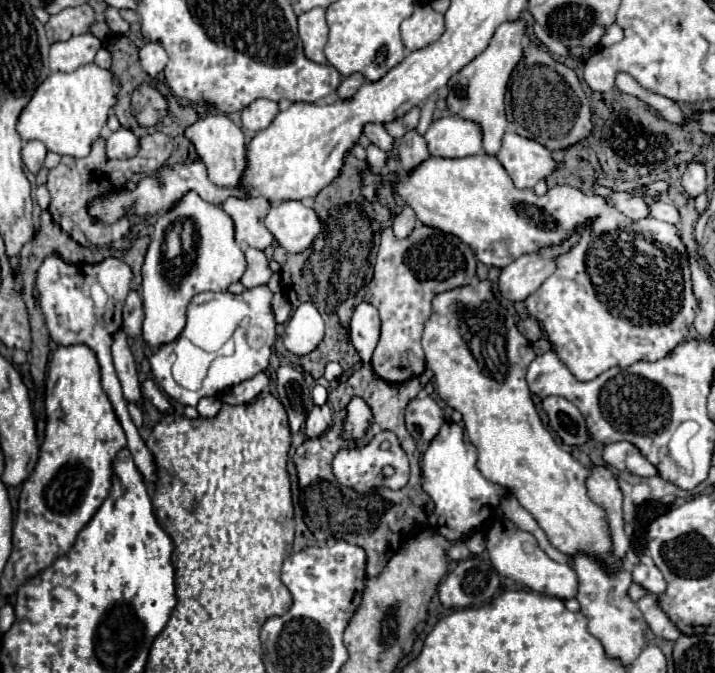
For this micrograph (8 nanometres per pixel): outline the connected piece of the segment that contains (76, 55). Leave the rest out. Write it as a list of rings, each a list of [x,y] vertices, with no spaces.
[[[79,34],[65,42],[55,42],[49,50],[49,66],[53,72],[73,72],[91,64],[101,46],[101,40],[93,34]]]

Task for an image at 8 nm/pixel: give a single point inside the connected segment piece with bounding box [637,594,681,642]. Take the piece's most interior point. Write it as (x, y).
(658, 621)

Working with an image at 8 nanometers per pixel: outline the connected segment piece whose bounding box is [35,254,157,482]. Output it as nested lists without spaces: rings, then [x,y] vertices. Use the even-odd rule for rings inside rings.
[[[49,254],[41,266],[37,268],[37,290],[39,290],[39,302],[41,302],[41,310],[51,334],[51,340],[61,344],[61,346],[73,346],[73,344],[85,344],[89,346],[101,366],[101,384],[103,390],[107,392],[113,410],[127,434],[127,450],[133,454],[135,466],[139,470],[139,474],[143,476],[145,482],[157,482],[157,466],[153,462],[153,454],[151,450],[145,446],[145,442],[141,440],[133,420],[129,418],[127,412],[127,400],[123,398],[121,392],[121,384],[119,378],[115,374],[113,362],[111,362],[111,344],[113,344],[113,336],[115,332],[121,328],[123,324],[123,316],[121,316],[121,308],[125,302],[127,292],[131,290],[131,268],[119,260],[119,258],[105,258],[99,264],[67,264],[59,254]],[[99,284],[105,294],[107,294],[107,302],[103,306],[95,306],[93,298],[91,298],[91,286]]]

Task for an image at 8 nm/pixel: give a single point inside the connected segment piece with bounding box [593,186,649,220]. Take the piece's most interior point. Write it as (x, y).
(635, 208)

